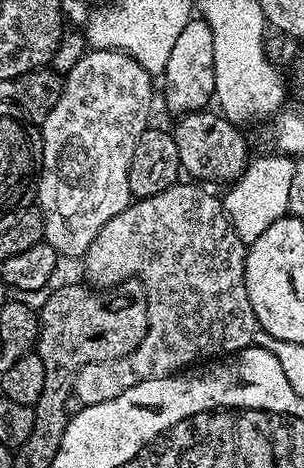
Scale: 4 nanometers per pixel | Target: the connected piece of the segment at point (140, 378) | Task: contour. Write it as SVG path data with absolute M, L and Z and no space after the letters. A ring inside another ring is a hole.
M179 183L160 195L135 200L100 227L100 235L92 239L92 247L81 258L85 284L95 290L109 291L127 279L141 281L150 308L150 326L146 340L128 355L80 367L72 394L79 406L108 403L136 383L172 377L193 366L193 361L209 362L254 345L259 324L246 290L247 242L236 235L223 198L213 197L201 184L189 184ZM152 341L162 341L166 361Z

